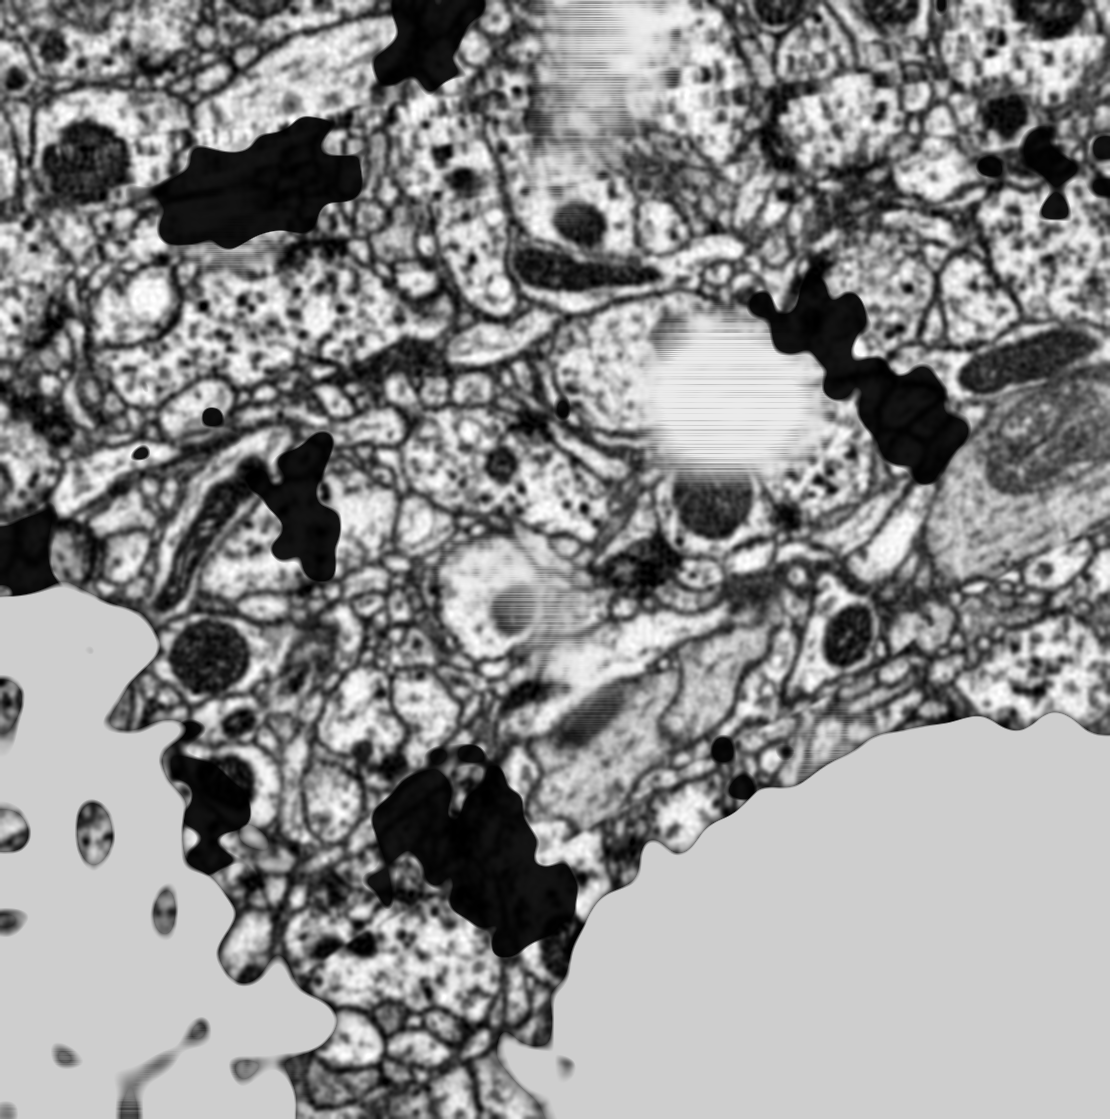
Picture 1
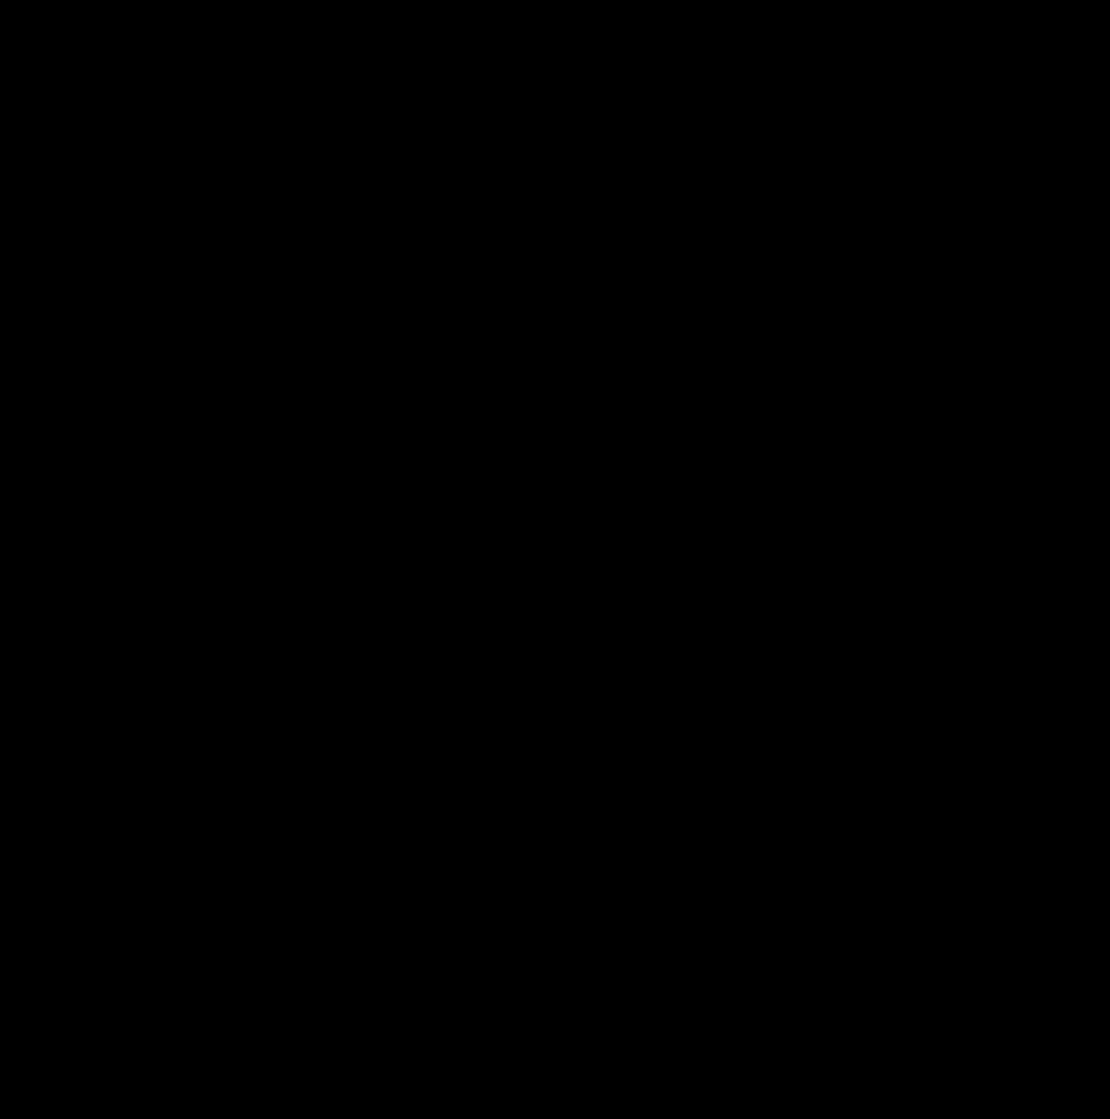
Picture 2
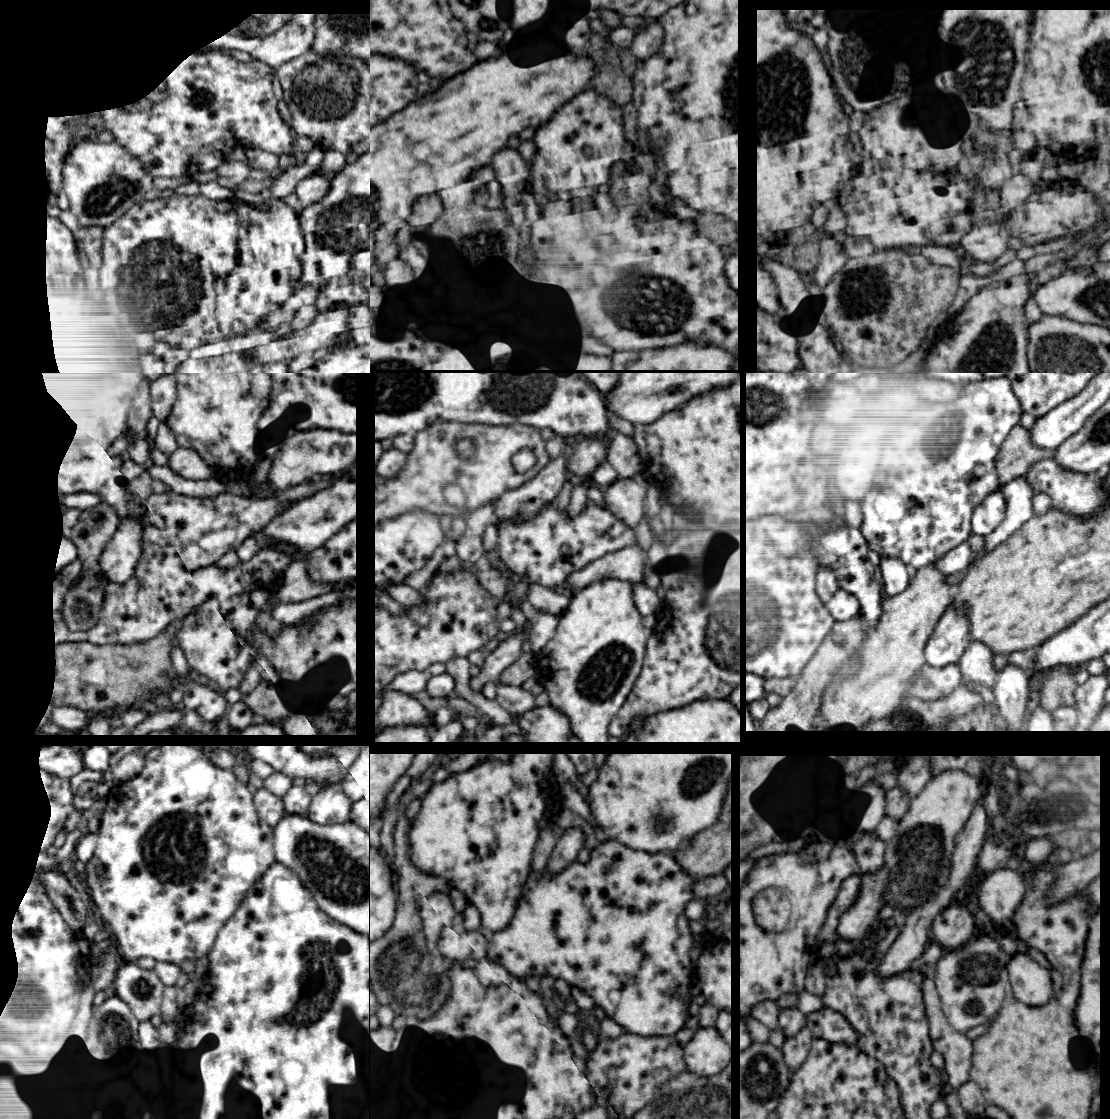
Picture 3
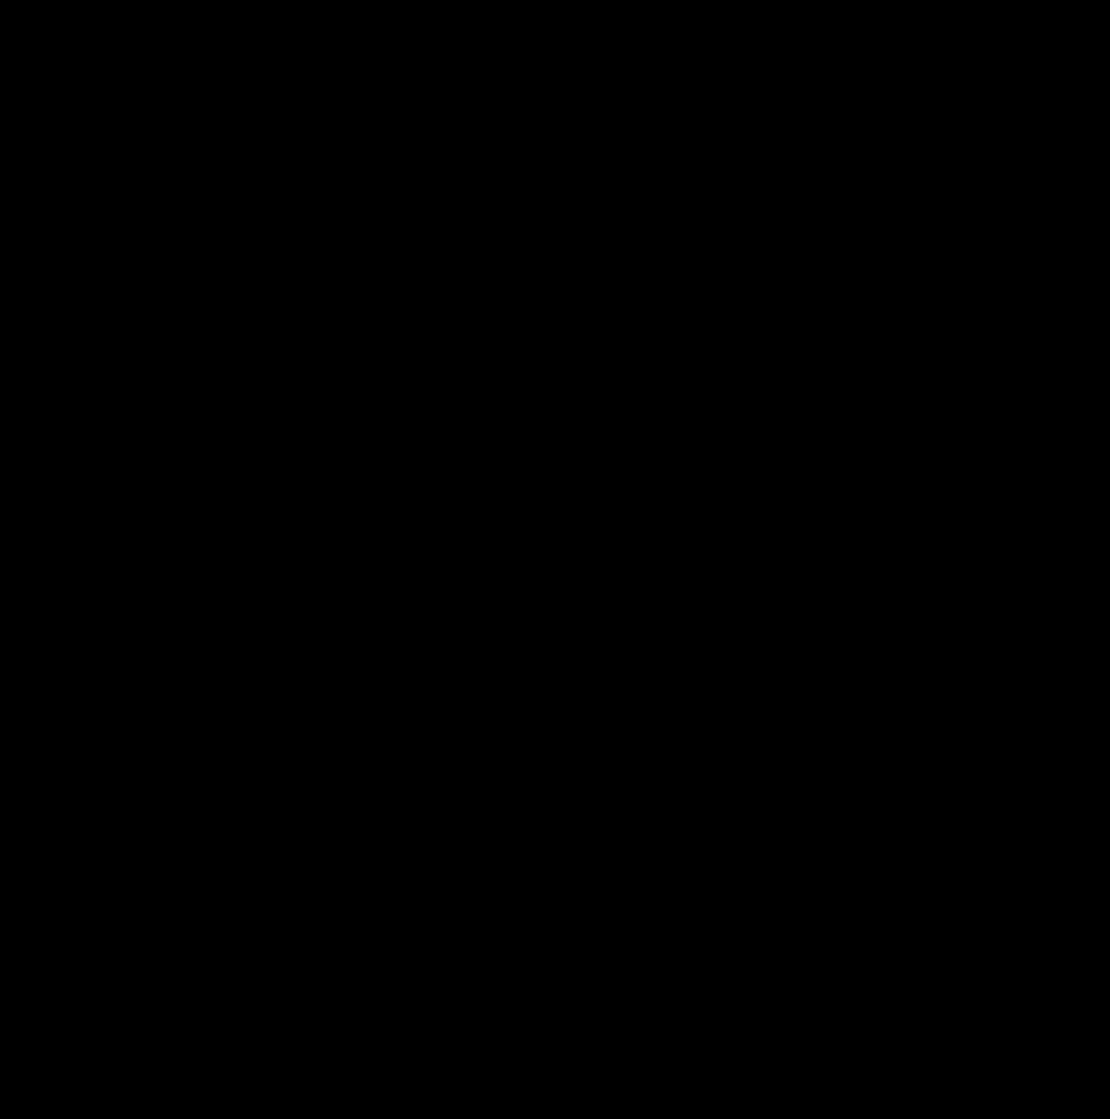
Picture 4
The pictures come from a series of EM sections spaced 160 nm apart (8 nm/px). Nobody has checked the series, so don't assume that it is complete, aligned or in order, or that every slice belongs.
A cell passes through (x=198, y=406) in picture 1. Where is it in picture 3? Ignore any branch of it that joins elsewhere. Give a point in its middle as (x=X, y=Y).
(x=323, y=451)

